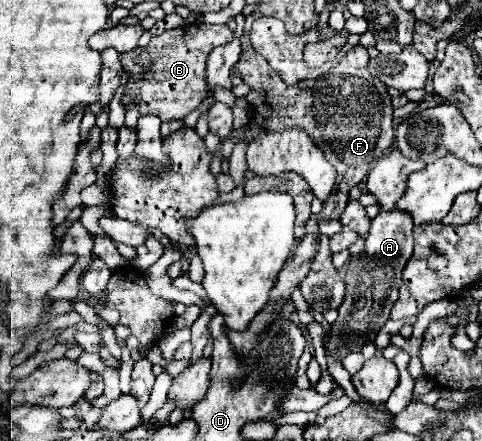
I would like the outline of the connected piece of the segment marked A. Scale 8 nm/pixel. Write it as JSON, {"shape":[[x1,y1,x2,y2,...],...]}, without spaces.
{"shape":[[380,206,380,214,372,220,370,232,366,236,366,248,360,268,360,254,352,256,346,268,346,298,338,308,338,320,332,324,334,338,350,336,350,334,376,334,398,298,398,286,402,280,402,270,408,264,414,252,414,238,412,238,412,216,404,214,404,210,384,210]]}

